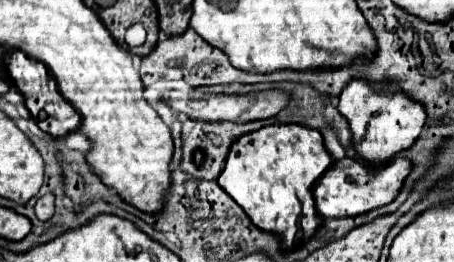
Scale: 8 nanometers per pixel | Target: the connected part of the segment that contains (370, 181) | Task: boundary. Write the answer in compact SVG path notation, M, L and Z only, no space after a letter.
M342 158L336 160L316 182L314 200L316 210L322 218L342 218L342 216L358 216L378 206L392 202L410 172L410 160L394 158L384 166L368 166L364 160L358 158Z

